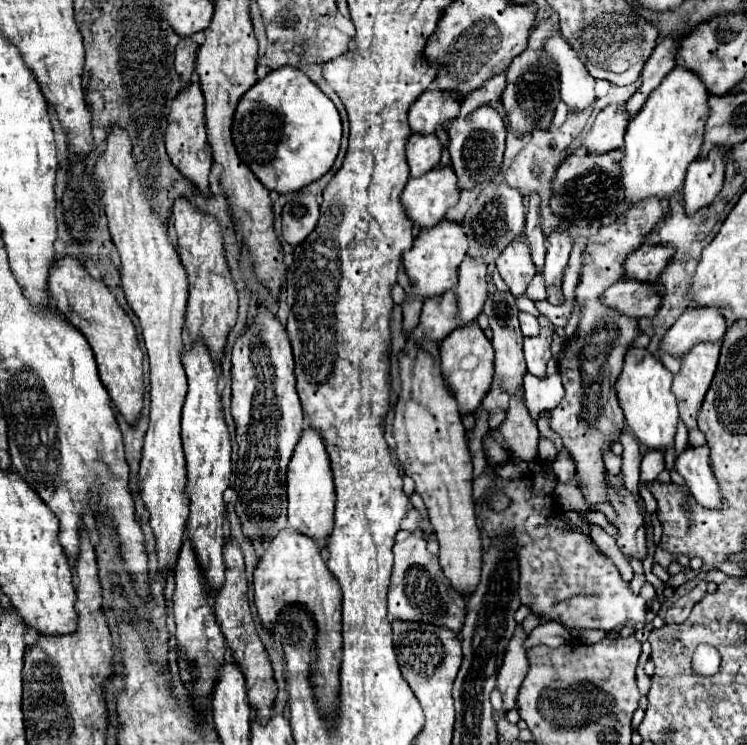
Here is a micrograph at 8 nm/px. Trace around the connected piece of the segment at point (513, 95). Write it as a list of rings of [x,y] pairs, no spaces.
[[[544,20],[540,22],[530,38],[528,38],[528,48],[516,56],[510,64],[510,68],[506,70],[506,90],[502,94],[502,106],[508,114],[508,122],[510,122],[510,132],[514,134],[530,134],[536,128],[548,130],[554,118],[554,110],[556,104],[560,102],[560,94],[558,94],[558,70],[556,64],[550,60],[550,56],[544,52],[544,42],[550,34],[554,34],[558,30],[558,24]]]

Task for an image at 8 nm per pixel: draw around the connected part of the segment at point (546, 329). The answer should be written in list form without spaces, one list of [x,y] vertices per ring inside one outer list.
[[[540,316],[540,334],[536,338],[526,338],[524,340],[524,358],[528,364],[528,372],[534,374],[536,378],[546,376],[546,362],[552,358],[550,342],[552,342],[552,330],[550,330],[550,320]]]

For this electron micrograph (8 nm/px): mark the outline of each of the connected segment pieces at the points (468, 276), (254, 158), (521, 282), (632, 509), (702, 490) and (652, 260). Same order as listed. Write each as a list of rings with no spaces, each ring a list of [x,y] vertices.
[[[466,258],[458,268],[458,318],[460,326],[468,326],[476,322],[476,318],[482,314],[482,306],[488,298],[486,290],[486,264],[482,260],[470,260]]]
[[[282,66],[270,72],[266,78],[258,80],[240,98],[232,122],[232,140],[240,154],[240,160],[250,166],[254,176],[268,190],[274,190],[278,194],[290,194],[302,190],[304,186],[316,182],[326,172],[330,172],[340,150],[340,138],[342,138],[342,124],[334,102],[324,92],[320,92],[320,88],[314,86],[314,82],[306,78],[306,74],[290,66]]]
[[[526,238],[514,240],[496,260],[496,268],[506,282],[510,294],[514,298],[522,296],[526,292],[526,286],[536,276],[536,268],[530,260],[530,250],[526,244]]]
[[[608,476],[608,486],[610,486],[610,504],[618,512],[618,522],[614,526],[620,530],[620,536],[616,538],[616,542],[626,556],[636,556],[644,560],[646,530],[644,530],[644,518],[638,510],[636,498],[624,490],[622,476],[618,478]]]
[[[688,446],[678,458],[676,458],[676,470],[680,476],[684,476],[692,496],[696,502],[706,510],[720,510],[722,508],[722,494],[718,490],[718,482],[710,468],[708,458],[708,446],[692,448]]]
[[[642,244],[638,250],[626,256],[624,260],[624,278],[638,280],[638,282],[652,282],[658,278],[662,268],[674,256],[670,246],[648,246]]]

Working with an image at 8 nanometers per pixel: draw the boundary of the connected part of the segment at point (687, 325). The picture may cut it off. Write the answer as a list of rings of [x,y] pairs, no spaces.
[[[688,308],[664,334],[660,350],[684,356],[700,342],[720,342],[724,332],[726,320],[716,308]]]

